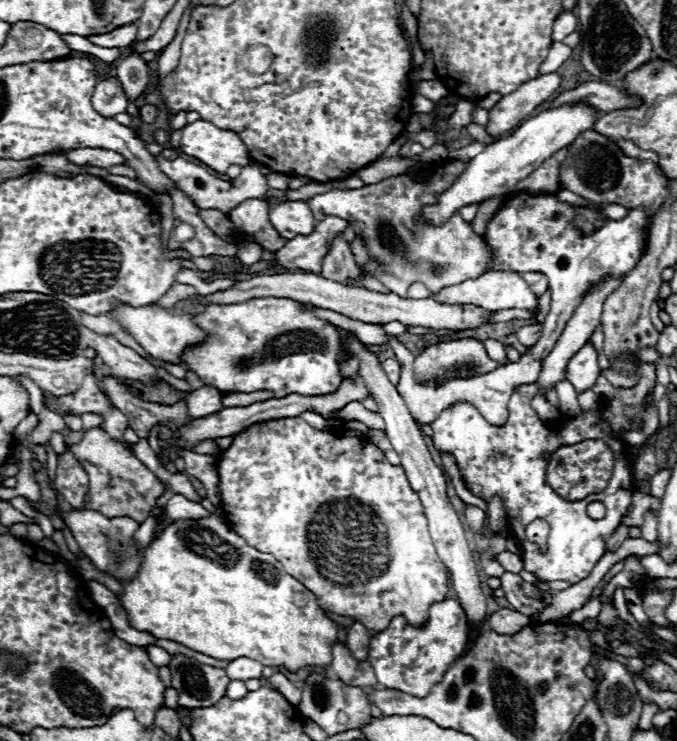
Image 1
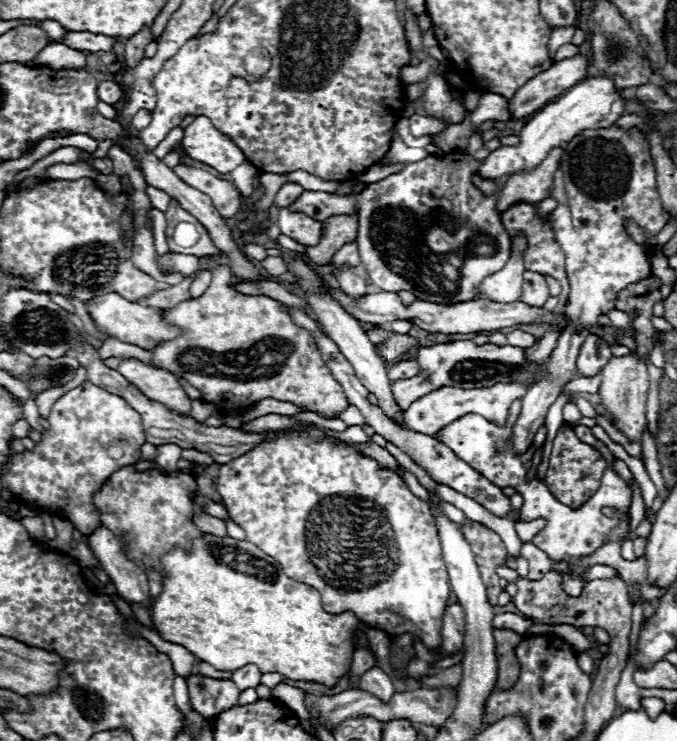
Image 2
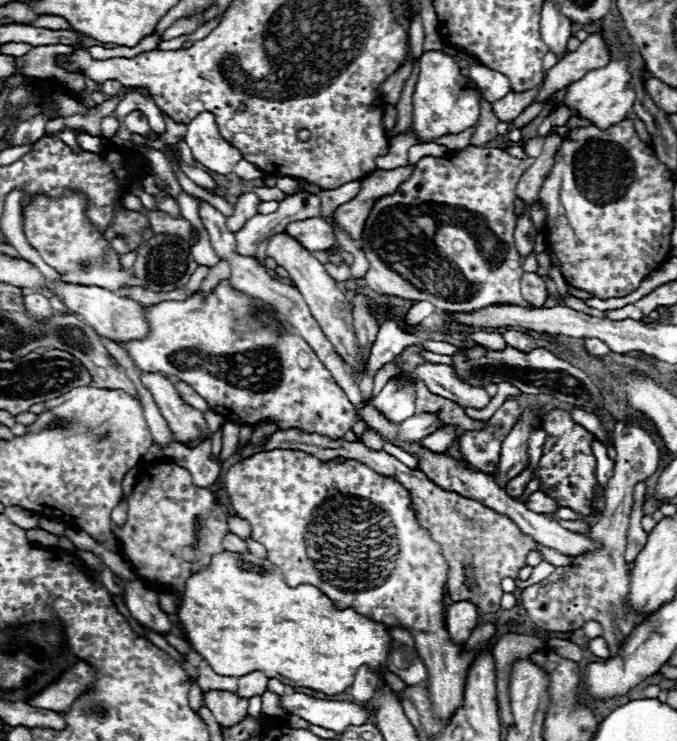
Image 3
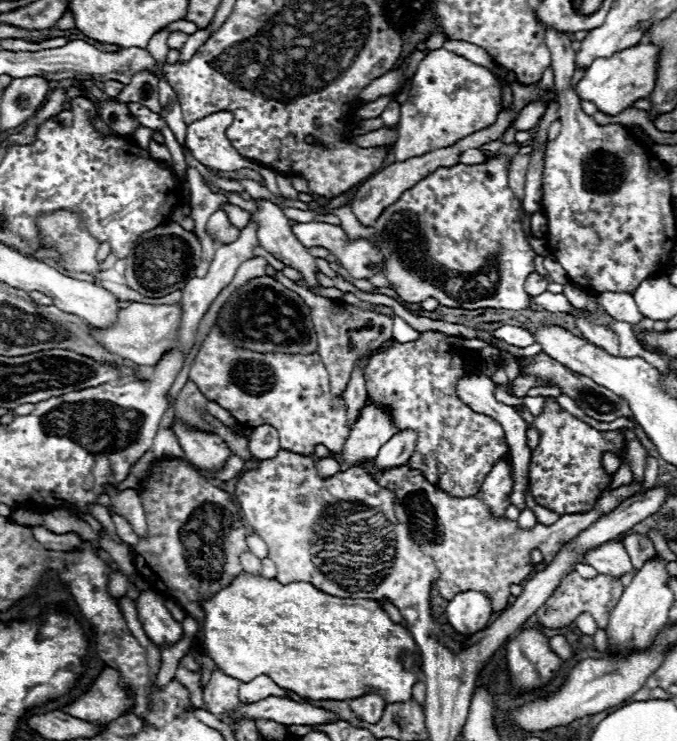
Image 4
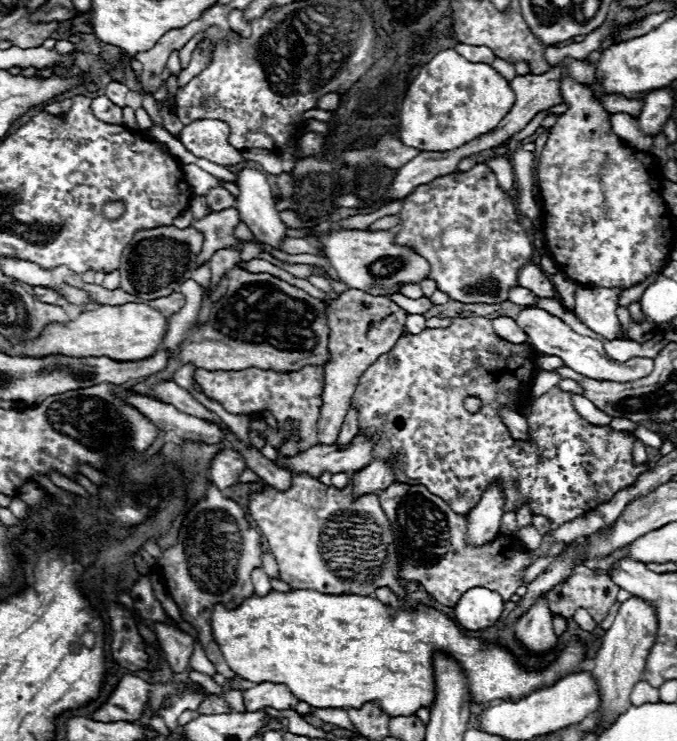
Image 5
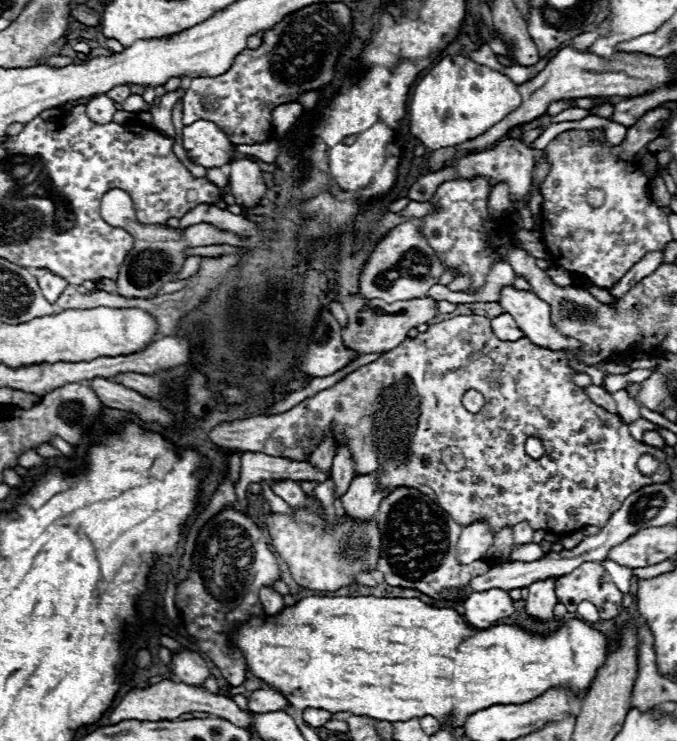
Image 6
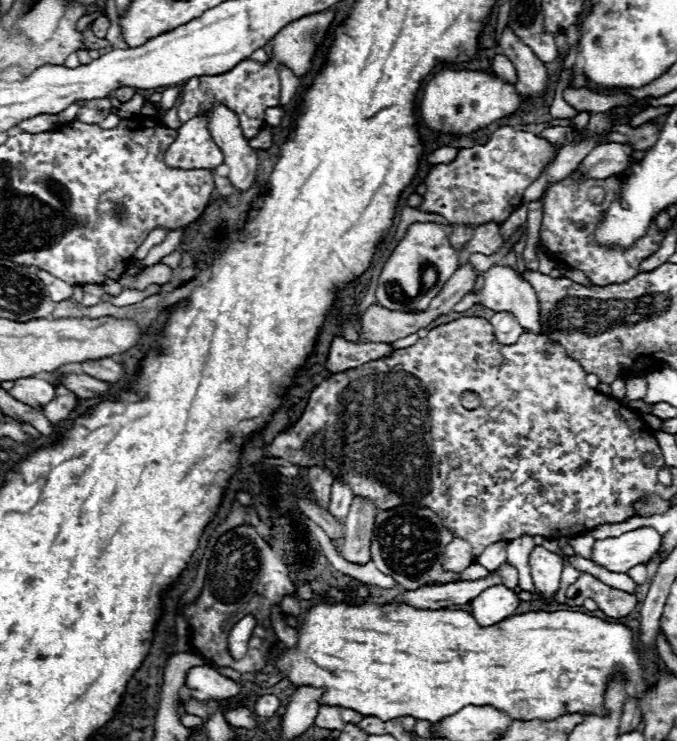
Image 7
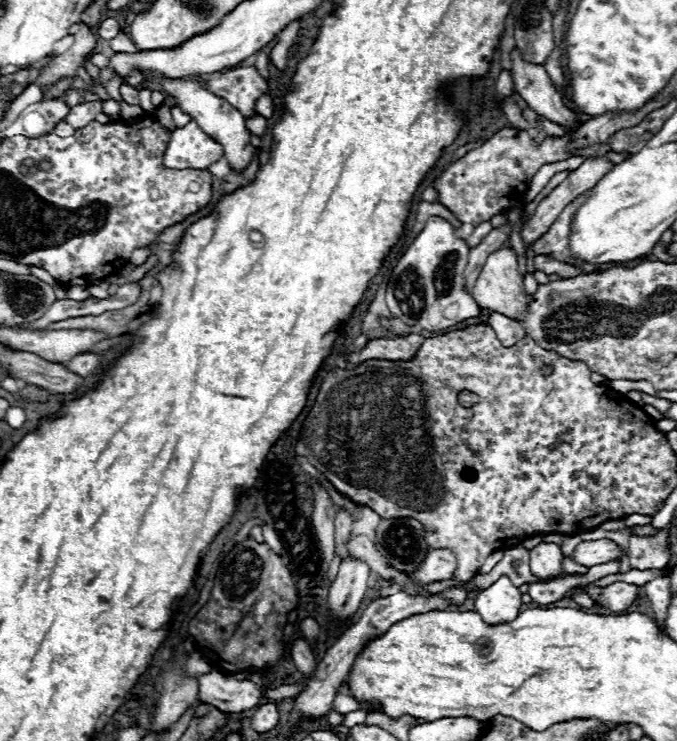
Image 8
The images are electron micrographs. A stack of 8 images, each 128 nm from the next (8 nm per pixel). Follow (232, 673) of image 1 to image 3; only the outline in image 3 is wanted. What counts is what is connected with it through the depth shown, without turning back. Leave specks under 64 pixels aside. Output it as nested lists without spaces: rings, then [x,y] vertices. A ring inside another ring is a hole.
[[[252,672],[248,676],[242,676],[238,680],[238,696],[240,698],[252,698],[252,696],[262,696],[268,690],[268,676],[262,672]]]

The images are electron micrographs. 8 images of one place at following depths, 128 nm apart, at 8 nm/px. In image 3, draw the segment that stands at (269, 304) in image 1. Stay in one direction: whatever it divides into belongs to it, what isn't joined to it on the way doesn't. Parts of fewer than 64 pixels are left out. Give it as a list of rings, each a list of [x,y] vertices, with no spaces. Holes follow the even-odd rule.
[[[206,230],[200,234],[200,242],[192,246],[192,256],[194,256],[194,260],[196,260],[198,264],[202,264],[202,266],[216,266],[216,264],[218,264],[220,258],[218,258],[216,252],[212,250]],[[224,280],[224,282],[220,282],[218,288],[216,288],[214,292],[210,292],[206,298],[202,298],[202,296],[190,296],[188,300],[172,300],[172,302],[160,302],[160,304],[146,306],[146,320],[148,320],[148,326],[150,326],[148,336],[142,338],[142,340],[130,340],[130,342],[120,344],[120,346],[126,348],[128,356],[134,360],[134,364],[136,364],[140,370],[144,370],[144,372],[166,372],[166,374],[178,376],[182,382],[190,384],[190,386],[210,404],[210,408],[212,408],[216,414],[224,414],[224,418],[230,420],[230,422],[234,422],[234,424],[248,424],[248,426],[252,426],[252,424],[258,424],[258,422],[262,422],[262,420],[270,420],[270,422],[276,422],[280,430],[298,428],[298,430],[306,430],[306,432],[316,432],[316,434],[328,436],[330,440],[342,438],[342,436],[352,428],[352,424],[354,424],[354,420],[356,420],[356,418],[354,418],[354,406],[352,406],[352,402],[348,400],[348,396],[344,394],[344,390],[338,388],[338,384],[334,382],[332,374],[330,374],[328,368],[318,360],[316,352],[308,346],[306,340],[302,340],[300,336],[288,334],[288,332],[284,332],[282,336],[278,336],[278,334],[274,332],[274,328],[268,328],[268,330],[260,328],[260,324],[256,324],[254,312],[256,312],[256,306],[252,304],[252,300],[250,300],[246,294],[242,294],[242,292],[236,292],[236,290]]]

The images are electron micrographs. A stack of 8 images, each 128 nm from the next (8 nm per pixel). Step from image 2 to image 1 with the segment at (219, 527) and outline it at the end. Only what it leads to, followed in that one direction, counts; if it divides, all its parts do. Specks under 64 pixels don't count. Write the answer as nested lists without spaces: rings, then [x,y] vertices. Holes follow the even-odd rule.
[[[174,494],[168,500],[166,512],[174,520],[200,520],[200,518],[206,518],[208,516],[208,510],[202,504],[188,502],[184,496],[178,496],[178,494]]]

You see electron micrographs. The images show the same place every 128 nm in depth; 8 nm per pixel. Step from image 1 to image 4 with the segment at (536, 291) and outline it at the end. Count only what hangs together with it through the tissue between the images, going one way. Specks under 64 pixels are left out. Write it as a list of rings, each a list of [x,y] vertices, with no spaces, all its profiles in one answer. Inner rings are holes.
[[[532,272],[532,274],[526,278],[526,282],[524,282],[524,290],[526,290],[526,294],[530,294],[530,296],[538,296],[538,294],[546,292],[546,288],[548,288],[548,280],[542,278],[538,272]]]

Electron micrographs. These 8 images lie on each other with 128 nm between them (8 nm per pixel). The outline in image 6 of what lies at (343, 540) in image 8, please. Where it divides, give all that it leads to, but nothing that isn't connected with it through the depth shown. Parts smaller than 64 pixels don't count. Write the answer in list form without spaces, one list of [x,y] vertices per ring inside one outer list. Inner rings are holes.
[[[342,444],[338,446],[336,450],[336,456],[334,456],[334,464],[332,464],[332,480],[334,480],[334,498],[342,498],[350,486],[354,478],[354,464],[350,460],[350,452],[348,448]]]

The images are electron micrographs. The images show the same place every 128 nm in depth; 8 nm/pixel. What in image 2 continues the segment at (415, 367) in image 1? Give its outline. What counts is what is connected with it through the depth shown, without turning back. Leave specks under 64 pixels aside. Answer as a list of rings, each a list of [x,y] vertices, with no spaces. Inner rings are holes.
[[[454,340],[448,344],[418,348],[416,362],[424,364],[424,368],[428,368],[428,372],[432,372],[432,376],[428,376],[428,380],[424,380],[424,376],[414,376],[414,378],[392,382],[394,400],[402,412],[408,410],[408,406],[414,400],[426,396],[430,390],[440,388],[440,386],[472,390],[472,388],[486,388],[486,386],[494,386],[498,382],[512,382],[512,380],[526,382],[528,386],[532,386],[546,374],[544,364],[528,364],[526,362],[524,348],[512,348],[508,344],[506,346],[494,346],[494,344],[476,346],[472,340]]]

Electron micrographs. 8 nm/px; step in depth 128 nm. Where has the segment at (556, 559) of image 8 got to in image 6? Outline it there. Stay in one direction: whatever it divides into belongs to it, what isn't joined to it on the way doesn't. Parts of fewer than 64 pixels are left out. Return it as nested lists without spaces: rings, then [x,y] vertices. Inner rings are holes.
[[[524,544],[524,546],[520,546],[520,548],[514,548],[510,553],[509,561],[519,560],[522,562],[534,562],[534,560],[540,560],[540,558],[544,558],[546,556],[546,552],[542,550],[542,546],[540,544]],[[546,578],[538,580],[528,586],[528,598],[526,598],[526,612],[532,618],[538,620],[552,620],[554,616],[554,606],[558,604],[556,598],[556,578]]]

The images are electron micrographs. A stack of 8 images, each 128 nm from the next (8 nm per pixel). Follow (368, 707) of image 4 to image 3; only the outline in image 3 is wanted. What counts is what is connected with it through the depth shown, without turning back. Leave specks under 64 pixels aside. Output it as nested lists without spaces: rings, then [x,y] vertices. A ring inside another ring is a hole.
[[[362,666],[358,672],[356,672],[356,680],[350,688],[350,694],[356,702],[362,702],[362,704],[370,704],[374,700],[374,694],[378,692],[382,680],[370,672],[366,666]]]

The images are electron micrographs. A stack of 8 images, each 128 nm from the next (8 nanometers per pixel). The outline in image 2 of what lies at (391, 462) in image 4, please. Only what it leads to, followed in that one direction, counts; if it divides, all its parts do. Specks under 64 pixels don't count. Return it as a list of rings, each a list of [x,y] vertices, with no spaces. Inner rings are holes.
[[[494,384],[492,388],[474,388],[474,390],[460,390],[460,388],[450,388],[450,386],[442,386],[442,392],[430,392],[428,396],[422,396],[420,400],[412,402],[410,408],[404,412],[404,424],[420,434],[428,434],[428,436],[436,436],[438,430],[446,424],[450,424],[452,420],[474,412],[484,416],[486,420],[504,424],[506,414],[508,414],[508,404],[512,404],[512,400],[522,398],[526,394],[528,386],[526,384]]]

